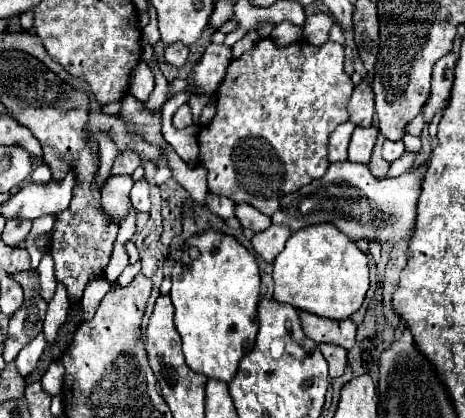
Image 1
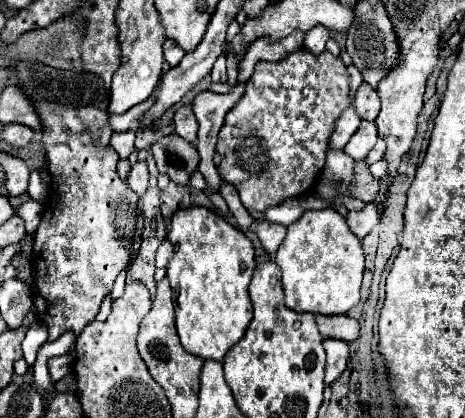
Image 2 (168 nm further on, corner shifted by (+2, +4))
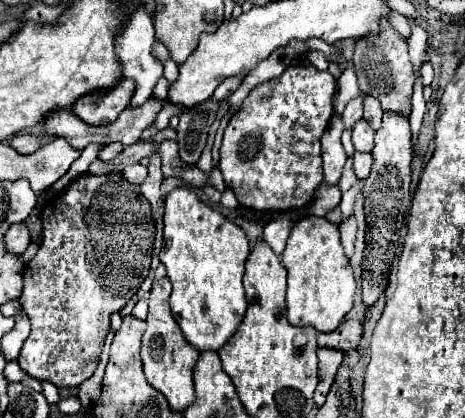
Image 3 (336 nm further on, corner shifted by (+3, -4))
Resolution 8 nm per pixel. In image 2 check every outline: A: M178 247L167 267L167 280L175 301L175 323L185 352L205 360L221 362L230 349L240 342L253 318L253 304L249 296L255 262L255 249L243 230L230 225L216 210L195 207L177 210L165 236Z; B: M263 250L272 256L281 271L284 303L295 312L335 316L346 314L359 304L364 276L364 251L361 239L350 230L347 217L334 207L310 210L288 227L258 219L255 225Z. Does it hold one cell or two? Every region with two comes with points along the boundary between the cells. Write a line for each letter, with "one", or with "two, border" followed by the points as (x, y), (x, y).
A: one
B: two, border (287, 227), (283, 240), (272, 256)

